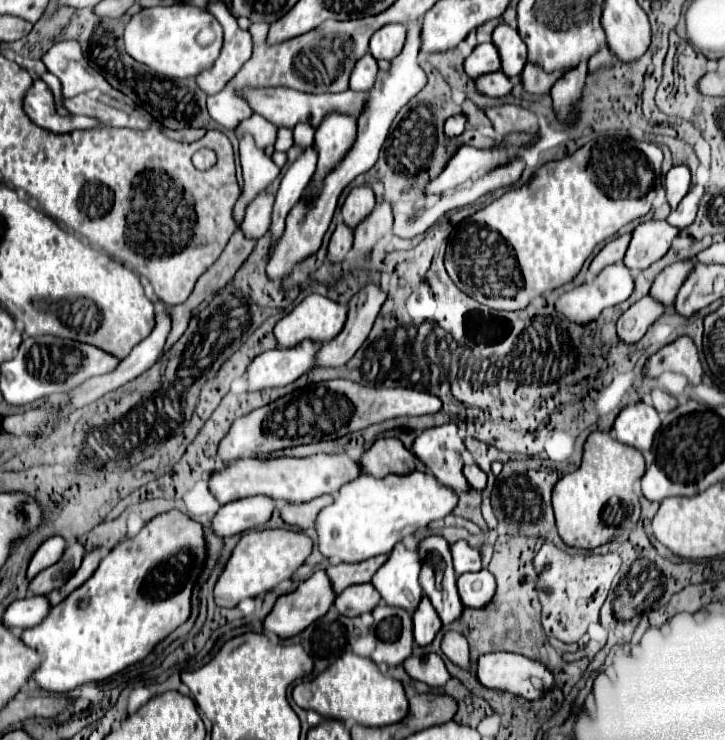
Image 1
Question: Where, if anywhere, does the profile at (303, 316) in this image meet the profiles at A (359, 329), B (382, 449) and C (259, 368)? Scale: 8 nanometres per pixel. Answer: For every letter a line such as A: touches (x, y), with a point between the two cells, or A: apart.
A: touches (342, 328)
B: apart
C: touches (300, 342)

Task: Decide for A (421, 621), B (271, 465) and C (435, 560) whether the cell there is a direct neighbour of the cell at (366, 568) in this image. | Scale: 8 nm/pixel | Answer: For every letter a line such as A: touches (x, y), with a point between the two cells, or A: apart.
A: apart
B: apart
C: apart

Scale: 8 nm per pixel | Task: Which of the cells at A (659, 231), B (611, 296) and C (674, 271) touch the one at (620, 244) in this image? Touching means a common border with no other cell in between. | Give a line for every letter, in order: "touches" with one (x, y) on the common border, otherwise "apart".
A: touches (627, 247)
B: touches (607, 266)
C: apart

